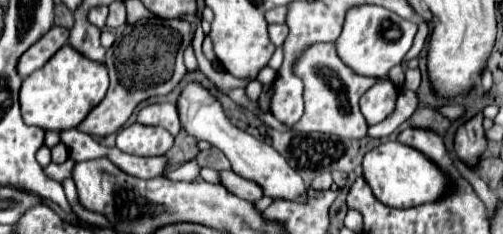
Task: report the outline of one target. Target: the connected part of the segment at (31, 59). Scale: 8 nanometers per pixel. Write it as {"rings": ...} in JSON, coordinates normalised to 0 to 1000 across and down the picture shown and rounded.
{"rings":[[[103,115],[83,167],[76,167],[56,218],[44,226],[36,252],[32,303],[40,329],[56,329],[64,303],[80,295],[123,192],[135,184],[139,132],[127,115]]]}

